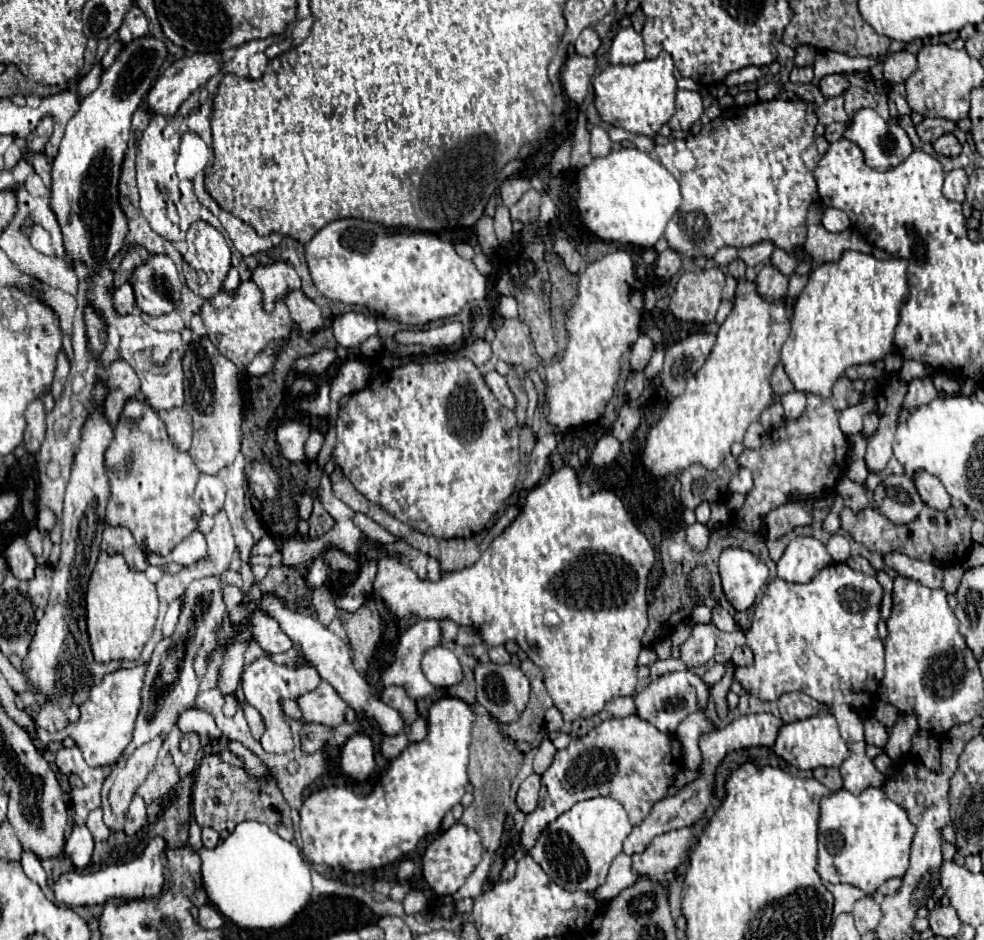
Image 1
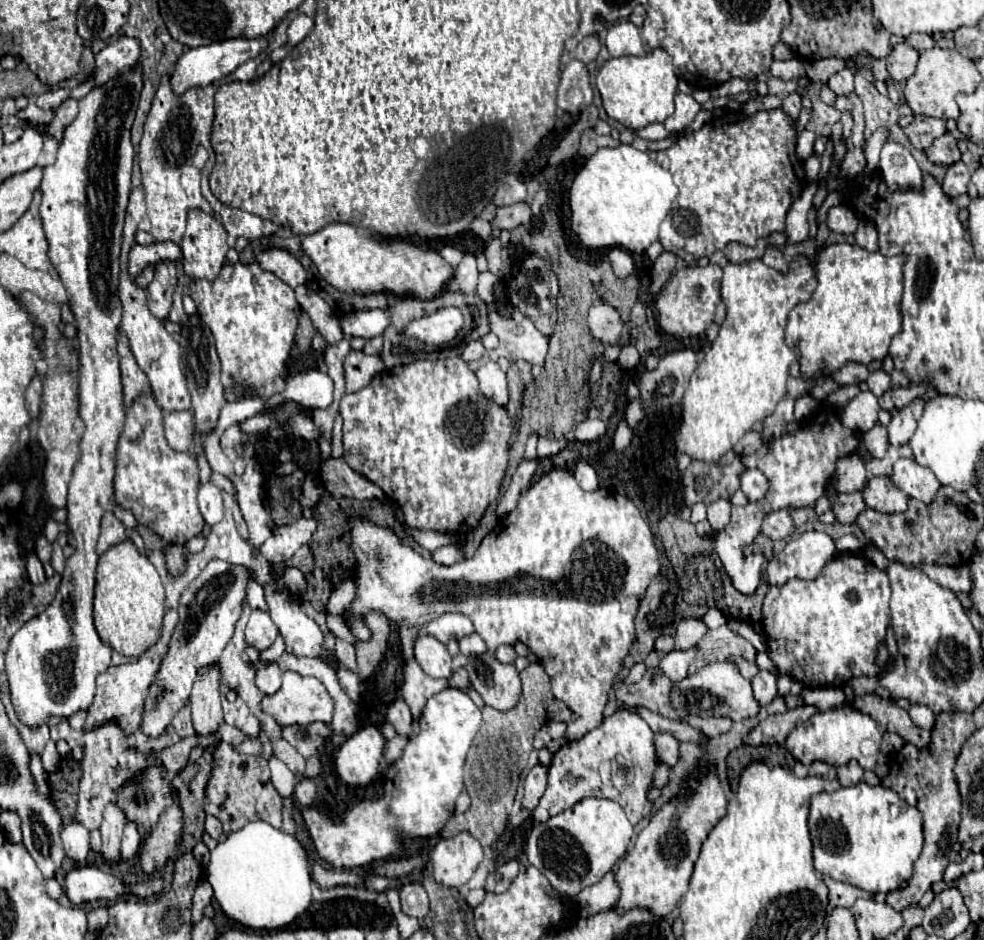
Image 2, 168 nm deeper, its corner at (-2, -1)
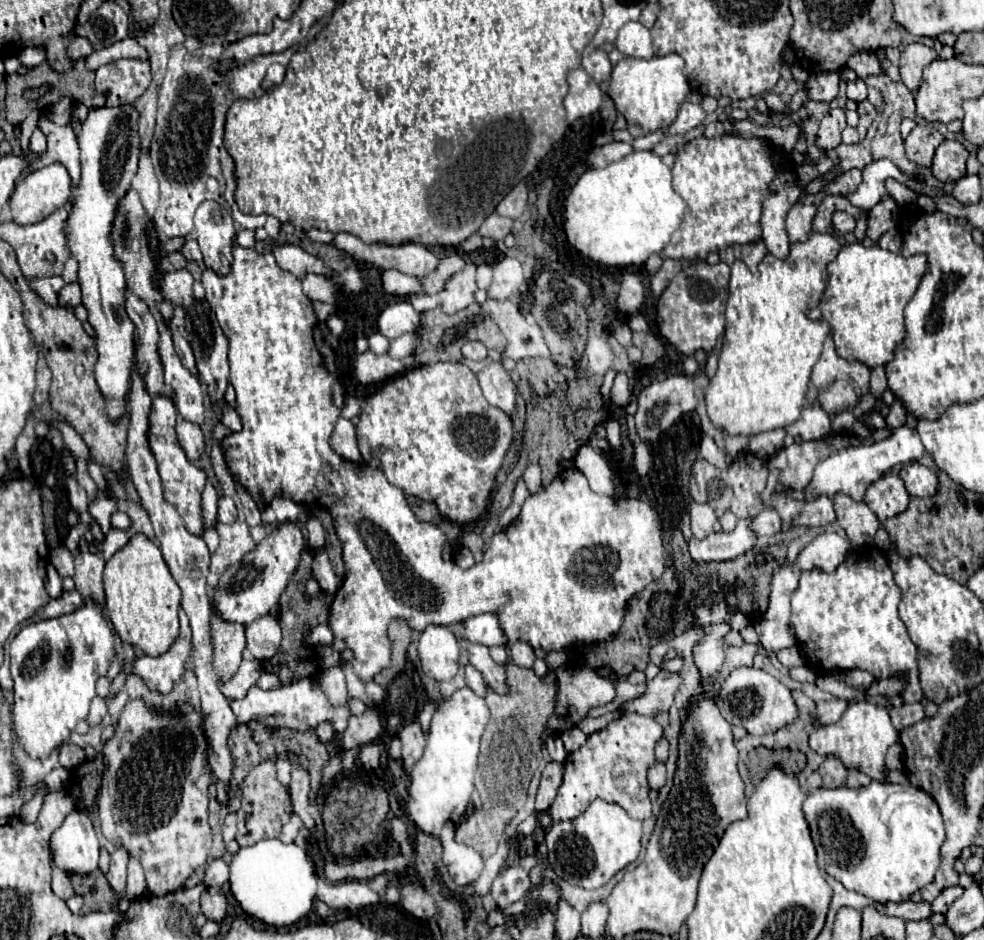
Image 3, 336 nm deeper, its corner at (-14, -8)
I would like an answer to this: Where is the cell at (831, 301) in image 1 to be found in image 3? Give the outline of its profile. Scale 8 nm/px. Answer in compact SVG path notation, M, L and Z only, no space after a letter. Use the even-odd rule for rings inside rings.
M854 242L844 246L828 266L830 280L820 306L810 310L808 316L830 322L836 352L848 362L862 362L870 368L884 366L894 358L894 348L904 340L904 308L912 300L926 268L928 260L924 254L904 258L876 244L864 246Z

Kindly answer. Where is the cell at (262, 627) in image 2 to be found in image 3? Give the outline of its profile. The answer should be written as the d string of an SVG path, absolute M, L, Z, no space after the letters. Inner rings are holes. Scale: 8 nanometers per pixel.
M266 614L256 618L252 624L244 628L246 632L246 648L254 654L256 660L272 658L282 642L282 632L280 624L274 616Z

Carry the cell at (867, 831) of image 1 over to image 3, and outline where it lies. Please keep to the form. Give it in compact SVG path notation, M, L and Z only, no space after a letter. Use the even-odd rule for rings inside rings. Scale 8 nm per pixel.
M872 780L860 788L816 788L804 800L804 816L808 820L812 840L818 854L818 868L834 876L848 890L868 896L878 904L906 902L910 896L930 884L940 866L940 846L944 842L944 824L938 804L924 790Z

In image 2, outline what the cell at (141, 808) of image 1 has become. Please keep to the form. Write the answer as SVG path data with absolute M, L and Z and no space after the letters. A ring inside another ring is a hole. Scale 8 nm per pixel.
M130 821L128 825L126 825L126 829L124 829L124 837L122 837L122 861L128 861L128 859L132 859L134 857L134 853L136 853L136 849L138 849L138 845L140 845L140 831L138 831L138 825L136 825L136 821Z

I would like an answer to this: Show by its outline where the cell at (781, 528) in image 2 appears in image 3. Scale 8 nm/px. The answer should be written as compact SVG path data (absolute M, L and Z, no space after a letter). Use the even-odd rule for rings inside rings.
M766 508L752 518L752 532L756 534L772 536L772 534L778 534L780 530L782 530L782 518L774 508Z

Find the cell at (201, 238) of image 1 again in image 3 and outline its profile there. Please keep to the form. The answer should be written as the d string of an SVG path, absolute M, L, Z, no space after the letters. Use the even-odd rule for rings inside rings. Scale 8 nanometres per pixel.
M208 200L196 210L194 226L206 266L218 274L228 274L232 264L232 242L236 236L232 218L218 202Z

